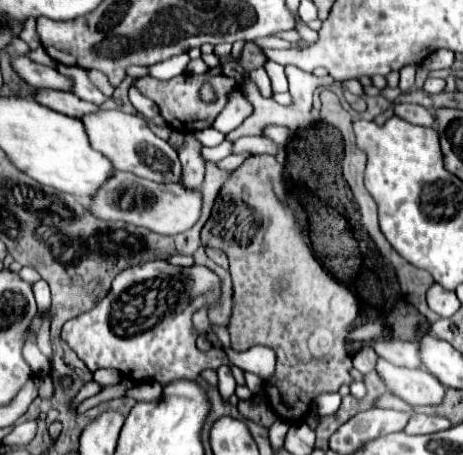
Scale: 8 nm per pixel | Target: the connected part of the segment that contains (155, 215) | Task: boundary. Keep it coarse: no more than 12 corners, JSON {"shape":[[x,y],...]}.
{"shape":[[113,171],[87,209],[103,221],[175,235],[201,193]]}

